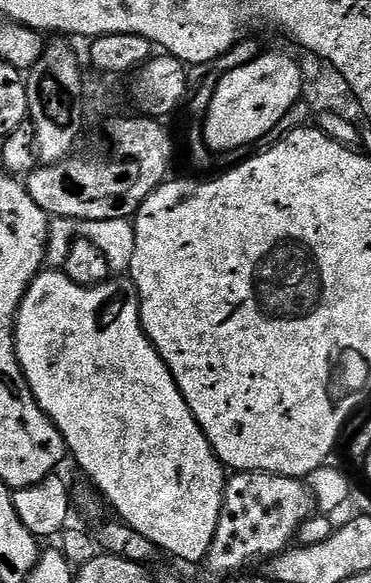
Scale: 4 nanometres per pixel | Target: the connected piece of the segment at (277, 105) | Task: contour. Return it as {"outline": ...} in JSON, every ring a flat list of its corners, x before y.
{"outline":[[268,51,233,71,222,74,216,80,214,97,210,101,208,112,204,114,204,140,214,153,236,151,239,147,248,147,259,139,264,139,288,114,292,106,300,99,304,91,304,71,284,51]]}

